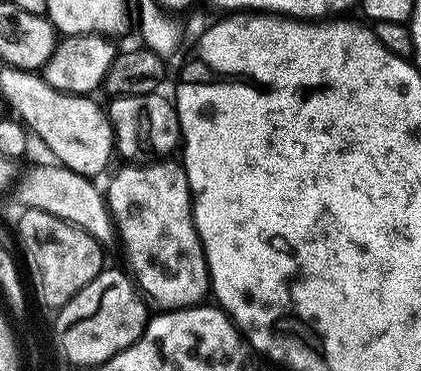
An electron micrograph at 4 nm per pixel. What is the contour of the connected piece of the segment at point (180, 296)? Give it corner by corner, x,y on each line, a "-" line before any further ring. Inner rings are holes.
164,157
161,163
148,163
145,167
130,167
134,165
124,165
120,172
113,177
108,183
108,191
106,187
106,202
109,211
112,212
112,222
115,230
118,232
118,237
124,241
124,249
128,253
128,263
132,266
131,274
134,276
134,282
141,292
153,304
157,303
157,308
176,311
180,307
194,307
203,304
210,295
210,280
208,278
208,262
204,257
204,246
200,244
200,238
196,232
196,225
192,222
192,191
188,188
188,174
184,171
183,162
170,159
172,157

